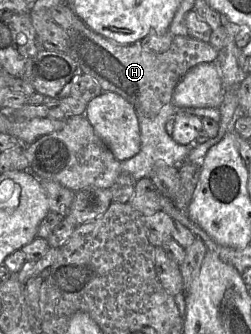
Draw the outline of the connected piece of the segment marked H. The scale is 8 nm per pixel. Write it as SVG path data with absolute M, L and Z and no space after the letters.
M74 16L72 24L64 30L67 40L66 53L76 62L80 71L99 83L104 92L121 96L135 111L149 118L155 117L163 106L172 103L176 86L189 70L199 64L215 62L218 57L218 51L209 42L190 36L174 36L169 49L163 53L149 51L140 42L128 46L119 45L89 29L77 16Z

